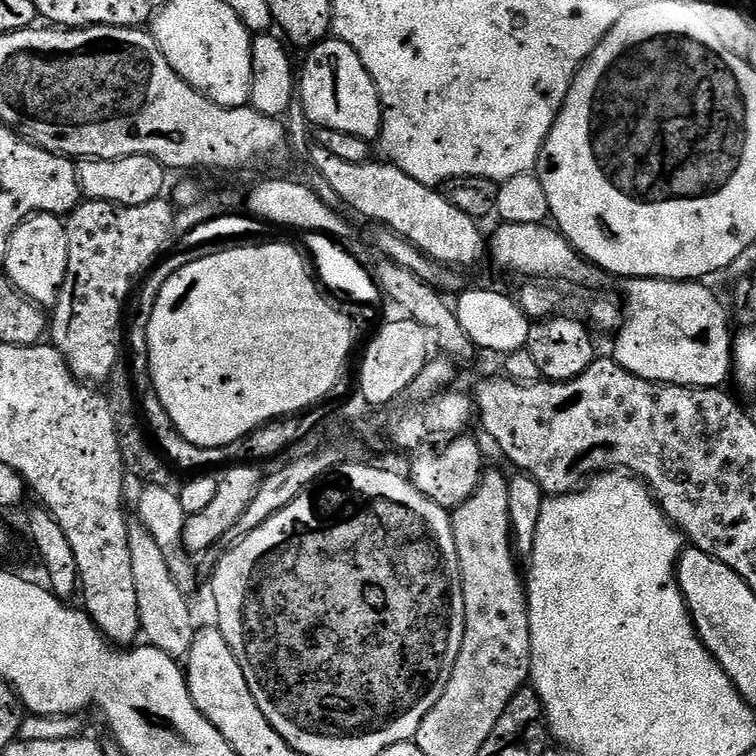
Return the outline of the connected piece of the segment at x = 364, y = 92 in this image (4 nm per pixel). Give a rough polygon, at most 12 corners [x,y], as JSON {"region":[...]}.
{"region":[[321,40],[298,72],[309,125],[375,141],[380,99],[346,42]]}

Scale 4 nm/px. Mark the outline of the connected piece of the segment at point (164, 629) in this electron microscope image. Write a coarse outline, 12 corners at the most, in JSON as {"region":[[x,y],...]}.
{"region":[[139,522],[128,525],[143,639],[173,660],[194,646],[185,589]]}

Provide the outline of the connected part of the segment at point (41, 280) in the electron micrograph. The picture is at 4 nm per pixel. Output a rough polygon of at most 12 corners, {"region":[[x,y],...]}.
{"region":[[24,220],[2,266],[23,296],[56,307],[68,265],[65,221]]}

